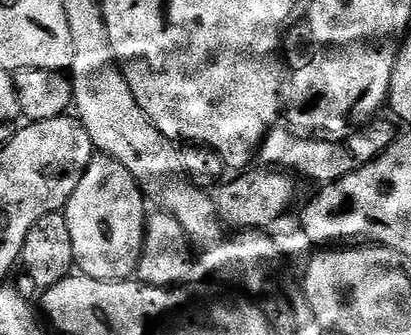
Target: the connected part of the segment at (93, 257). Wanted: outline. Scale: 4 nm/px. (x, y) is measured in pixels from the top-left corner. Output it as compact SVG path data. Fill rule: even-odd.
M94 155L63 209L80 275L96 280L128 280L136 273L145 241L145 204L147 197L127 166L110 156Z

